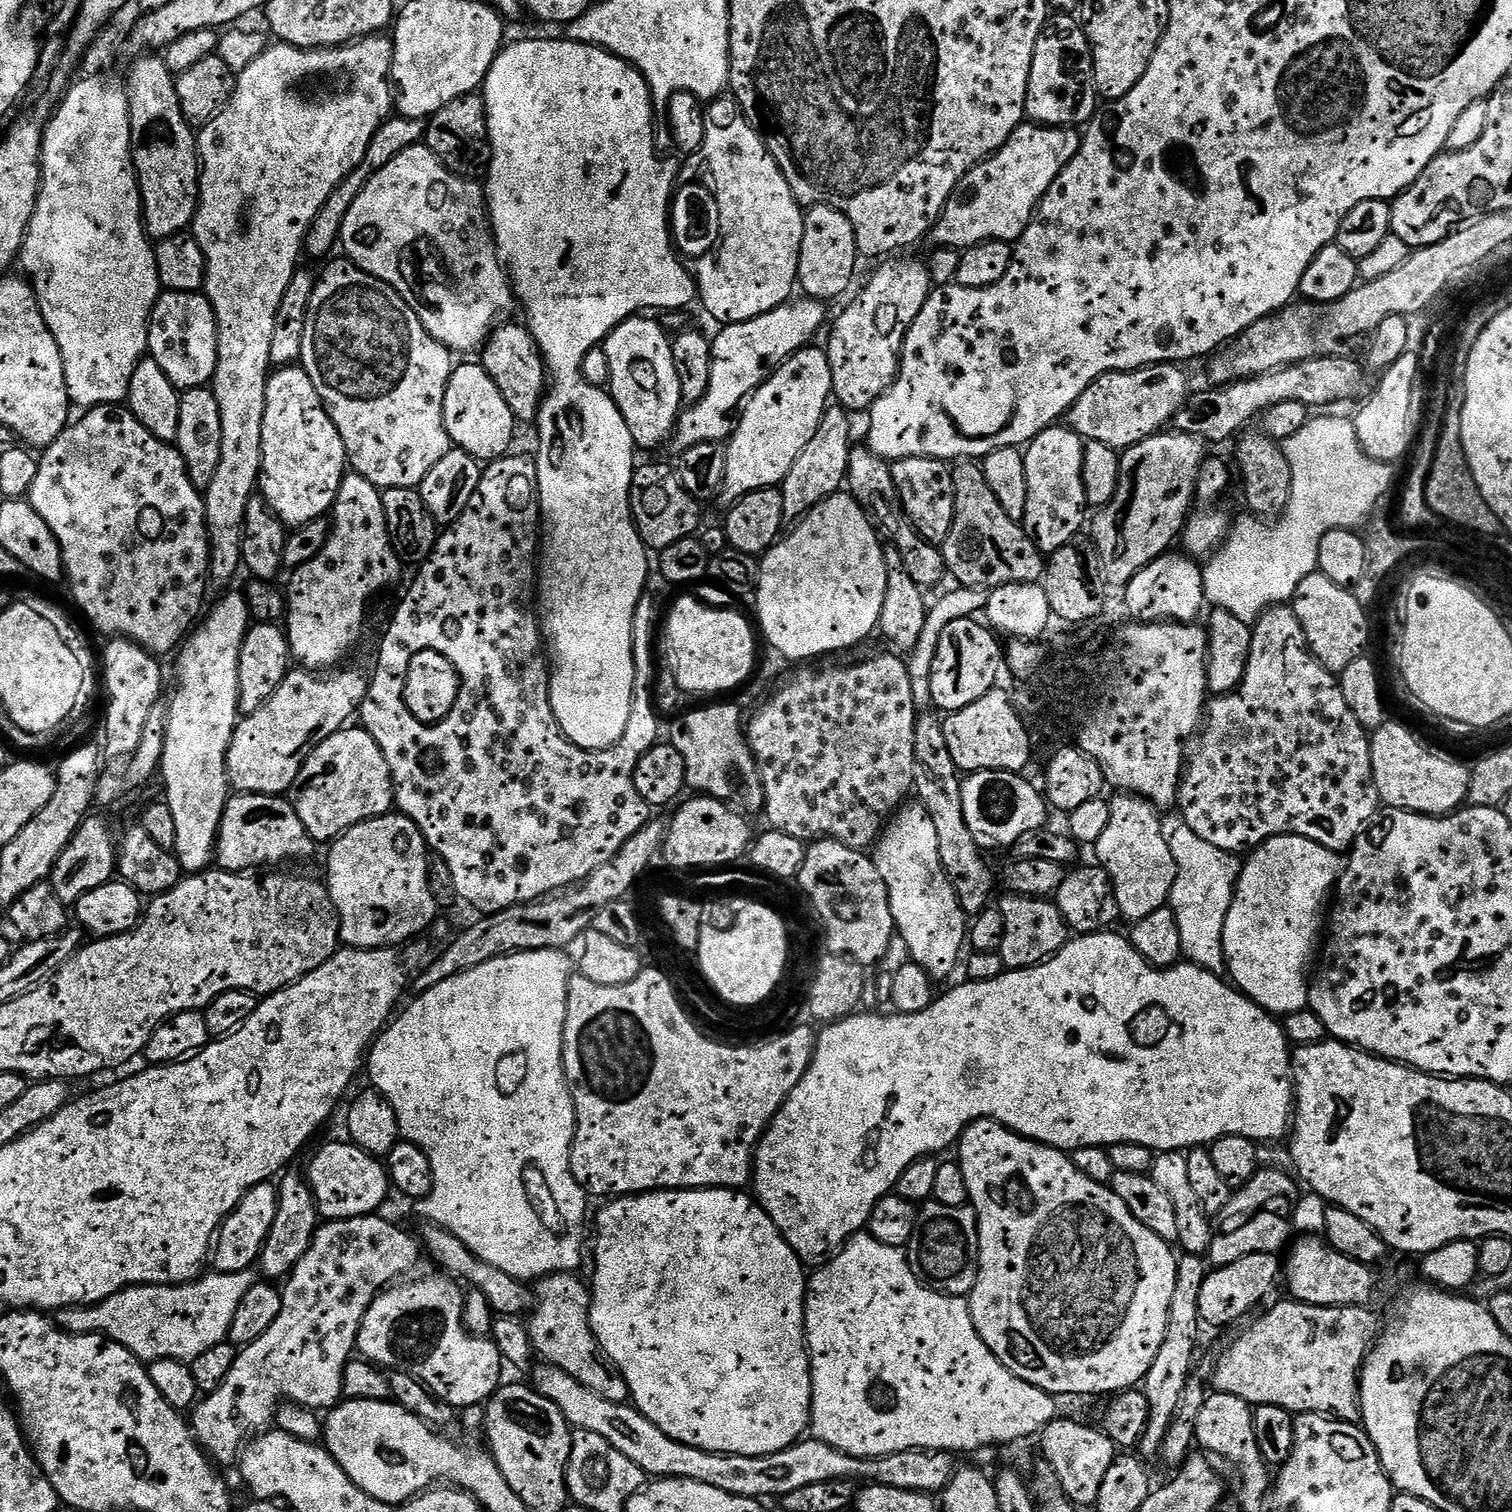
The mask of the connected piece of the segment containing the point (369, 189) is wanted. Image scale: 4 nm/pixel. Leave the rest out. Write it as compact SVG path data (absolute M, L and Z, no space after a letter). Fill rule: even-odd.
M423 142L410 146L410 150L402 150L402 154L398 154L398 158L386 162L386 166L382 166L382 170L378 170L378 174L370 177L362 194L358 194L358 198L354 198L354 206L350 206L350 211L346 214L346 222L342 222L340 244L342 249L344 248L343 255L347 259L358 265L366 274L370 274L391 286L411 306L414 314L418 314L422 326L426 326L429 334L438 342L442 342L453 353L479 353L484 343L488 341L493 328L497 327L497 321L501 319L499 316L503 312L510 311L512 304L514 308L512 282L503 260L500 259L500 251L496 249L496 236L492 233L492 221L488 210L485 185L475 180L455 176L453 172L446 170L446 166L442 166L442 162Z

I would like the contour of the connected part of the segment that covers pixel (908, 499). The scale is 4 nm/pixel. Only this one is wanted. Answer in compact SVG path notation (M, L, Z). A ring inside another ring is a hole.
M906 458L892 464L894 486L900 495L900 506L905 517L916 528L916 533L930 543L940 546L950 534L954 522L954 482L953 469L943 460L930 458Z

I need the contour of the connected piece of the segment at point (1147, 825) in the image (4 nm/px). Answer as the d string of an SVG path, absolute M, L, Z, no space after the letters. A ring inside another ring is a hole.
M1116 794L1110 800L1110 822L1102 838L1094 845L1094 852L1098 859L1099 867L1106 870L1106 874L1112 879L1114 886L1114 898L1118 902L1118 910L1123 919L1135 922L1146 918L1148 914L1154 914L1154 910L1165 907L1171 901L1172 887L1176 877L1176 863L1174 854L1168 845L1168 836L1164 824L1160 821L1161 813L1149 800L1135 794Z

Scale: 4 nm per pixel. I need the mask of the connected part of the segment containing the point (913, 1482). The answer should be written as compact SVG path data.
M544 1364L538 1366L534 1372L533 1387L547 1400L554 1402L558 1410L562 1410L569 1425L582 1432L598 1434L598 1438L606 1438L606 1442L610 1442L618 1454L626 1454L626 1458L630 1458L630 1462L641 1468L648 1478L706 1482L706 1486L718 1486L718 1490L726 1490L726 1494L742 1494L755 1500L768 1496L782 1498L790 1494L790 1490L798 1490L814 1482L835 1480L871 1482L882 1486L898 1486L898 1490L940 1494L948 1487L958 1467L957 1457L950 1452L911 1448L905 1452L863 1460L815 1438L801 1438L786 1450L778 1450L778 1454L769 1456L728 1456L725 1452L707 1452L698 1446L670 1438L631 1403L606 1402L606 1398L598 1398L594 1390L586 1390L586 1386L570 1378L570 1374Z

